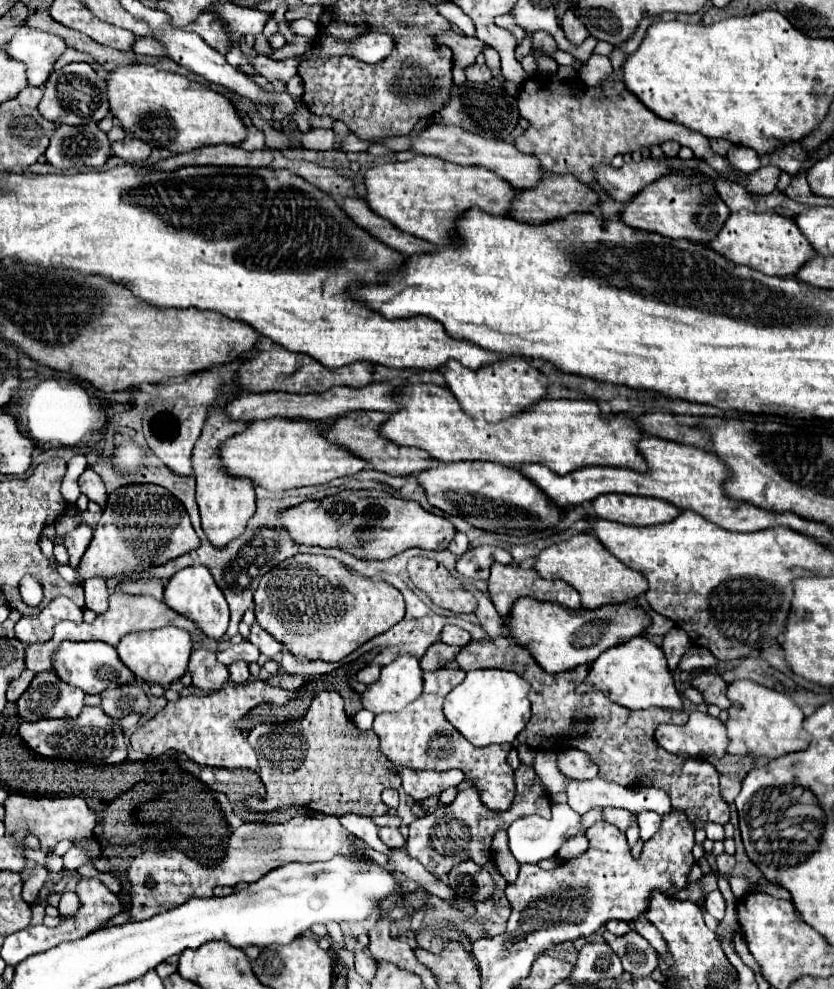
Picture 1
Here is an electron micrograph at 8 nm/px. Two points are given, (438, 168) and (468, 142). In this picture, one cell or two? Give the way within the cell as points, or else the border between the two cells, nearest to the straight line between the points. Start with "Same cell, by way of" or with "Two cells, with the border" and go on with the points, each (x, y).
Two cells, with the border (415, 154), (435, 155), (450, 163), (461, 166), (485, 167), (488, 171), (496, 173), (500, 179), (510, 183), (515, 190)

